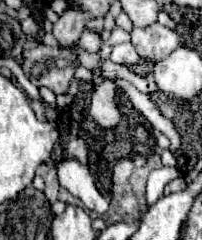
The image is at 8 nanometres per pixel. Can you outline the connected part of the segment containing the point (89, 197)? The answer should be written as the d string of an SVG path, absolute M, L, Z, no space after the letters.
M78 160L56 162L56 176L60 186L66 188L76 198L80 198L88 210L98 214L104 214L108 210L108 200L98 192L88 166L84 166L82 162Z

